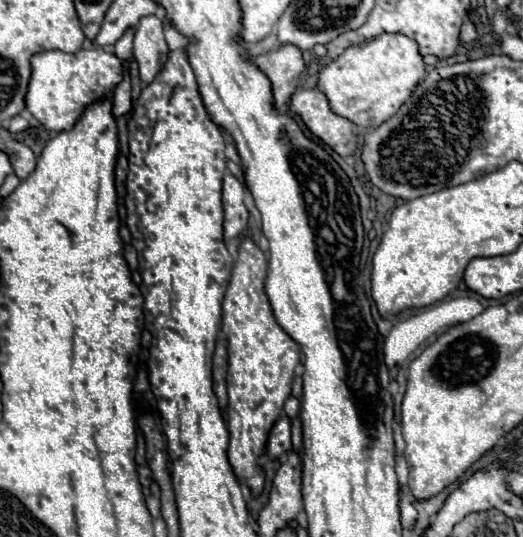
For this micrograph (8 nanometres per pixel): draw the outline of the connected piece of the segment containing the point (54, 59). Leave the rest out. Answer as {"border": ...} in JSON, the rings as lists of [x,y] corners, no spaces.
{"border":[[[80,49],[78,53],[42,51],[32,55],[30,67],[32,75],[24,103],[46,131],[72,129],[86,105],[106,97],[122,81],[122,61],[104,49]]]}

